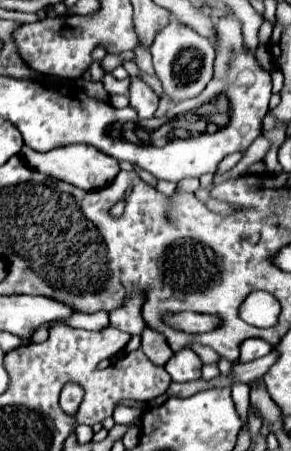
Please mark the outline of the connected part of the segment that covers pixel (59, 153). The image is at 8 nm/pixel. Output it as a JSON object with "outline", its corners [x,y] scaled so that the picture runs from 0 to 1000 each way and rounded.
{"outline":[[[241,319],[241,324],[206,324],[206,328],[179,328],[165,337],[124,337],[96,324],[76,328],[69,346],[96,359],[103,373],[158,386],[158,390],[186,390],[213,404],[234,404],[234,408],[254,408],[282,421],[330,421],[330,417],[351,417],[364,408],[378,408],[392,399],[392,390],[412,381],[412,368],[405,368],[405,355],[392,355],[385,346],[344,337],[337,328],[323,324],[302,324],[302,319]]]}

